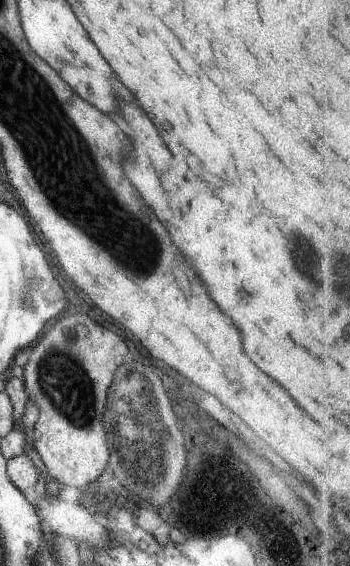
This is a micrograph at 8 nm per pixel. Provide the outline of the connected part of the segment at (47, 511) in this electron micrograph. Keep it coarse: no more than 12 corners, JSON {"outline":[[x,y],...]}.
{"outline":[[60,496],[33,502],[40,523],[89,549],[106,544],[96,514]]}

